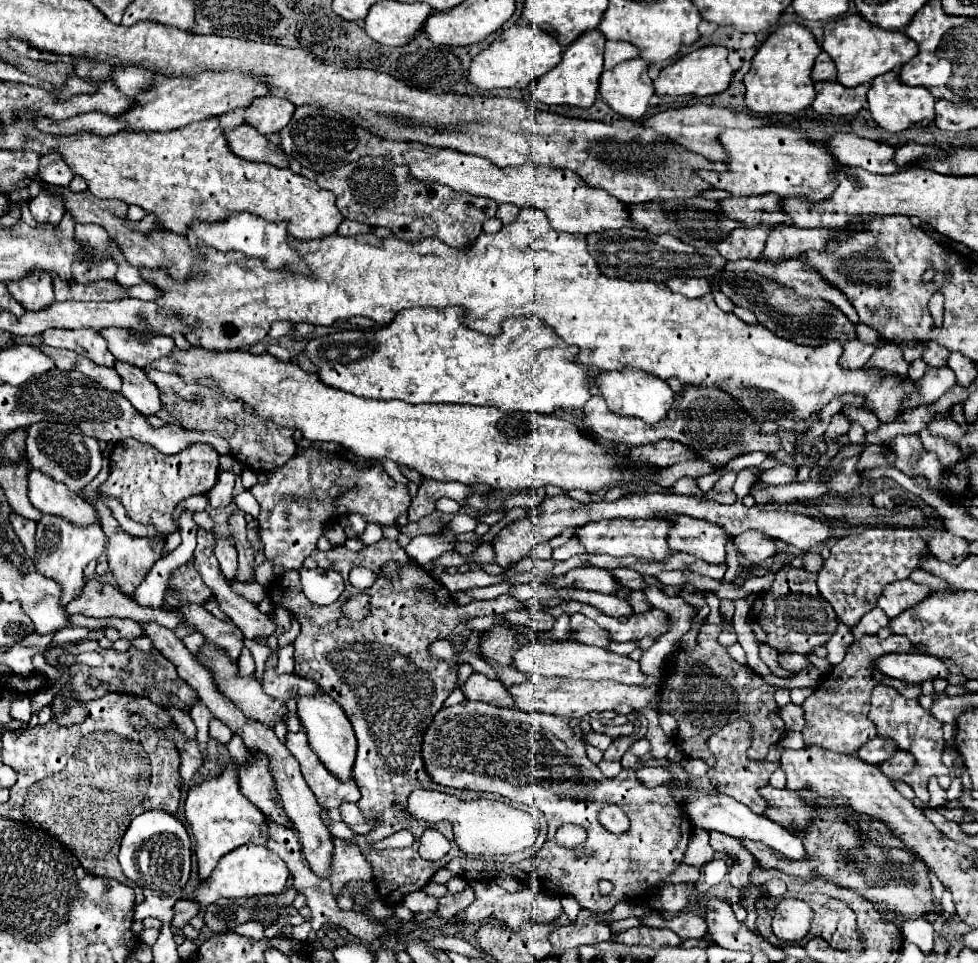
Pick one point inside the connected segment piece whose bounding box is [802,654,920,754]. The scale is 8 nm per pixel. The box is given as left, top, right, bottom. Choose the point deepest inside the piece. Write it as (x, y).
(836, 715)

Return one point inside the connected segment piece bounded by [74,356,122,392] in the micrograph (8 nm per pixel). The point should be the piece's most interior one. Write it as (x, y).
(107, 377)

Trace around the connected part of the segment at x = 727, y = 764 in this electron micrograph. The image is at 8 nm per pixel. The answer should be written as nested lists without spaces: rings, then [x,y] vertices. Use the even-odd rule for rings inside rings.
[[[734,720],[734,722],[726,724],[722,730],[718,730],[708,740],[708,748],[716,758],[716,766],[708,770],[708,780],[714,788],[718,788],[718,792],[724,792],[726,796],[732,796],[732,798],[740,800],[742,804],[746,804],[756,814],[764,814],[766,802],[760,798],[758,788],[766,784],[766,776],[770,776],[776,770],[776,764],[750,760],[746,756],[748,740],[746,738],[736,738],[736,734],[752,734],[752,724],[746,722],[746,720]],[[718,736],[722,736],[722,738],[718,738]],[[726,736],[730,736],[730,738],[726,738]]]

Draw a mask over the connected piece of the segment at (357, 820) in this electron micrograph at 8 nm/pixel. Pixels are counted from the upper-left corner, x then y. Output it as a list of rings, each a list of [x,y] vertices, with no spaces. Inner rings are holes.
[[[342,802],[342,806],[340,806],[338,810],[340,810],[340,814],[342,814],[342,822],[346,822],[348,826],[358,826],[358,824],[364,824],[364,822],[366,822],[356,804]]]

